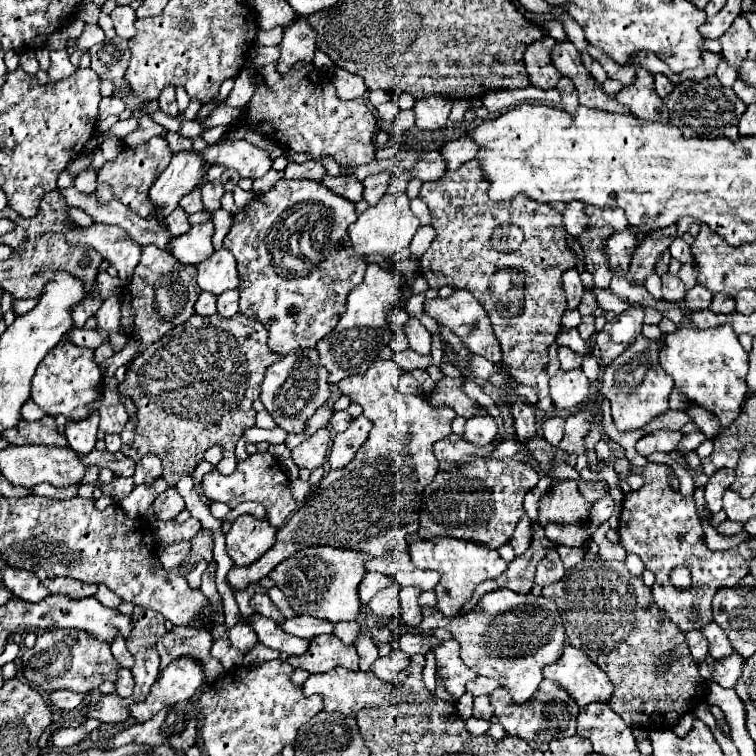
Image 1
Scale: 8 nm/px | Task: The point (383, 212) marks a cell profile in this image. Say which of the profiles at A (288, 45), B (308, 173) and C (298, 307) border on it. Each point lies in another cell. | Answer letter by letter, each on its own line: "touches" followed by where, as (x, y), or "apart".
A: apart
B: apart
C: touches (350, 241)

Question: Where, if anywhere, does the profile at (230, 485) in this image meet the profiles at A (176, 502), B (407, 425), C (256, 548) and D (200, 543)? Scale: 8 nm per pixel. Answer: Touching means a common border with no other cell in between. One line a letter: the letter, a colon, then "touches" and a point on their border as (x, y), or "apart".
A: apart
B: touches (286, 519)
C: touches (270, 523)
D: apart

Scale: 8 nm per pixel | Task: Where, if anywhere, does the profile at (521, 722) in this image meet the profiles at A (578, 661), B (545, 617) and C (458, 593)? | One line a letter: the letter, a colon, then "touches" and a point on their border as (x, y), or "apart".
A: touches (566, 690)
B: touches (511, 695)
C: apart

